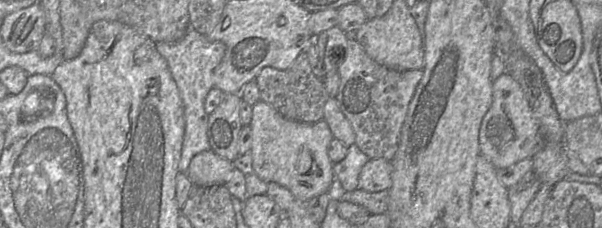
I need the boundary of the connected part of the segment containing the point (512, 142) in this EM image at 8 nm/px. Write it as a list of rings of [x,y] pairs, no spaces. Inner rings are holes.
[[[505,71],[493,81],[492,91],[493,101],[482,120],[479,131],[480,153],[496,169],[507,168],[521,160],[533,158],[543,147],[544,138],[540,123],[521,86]]]

